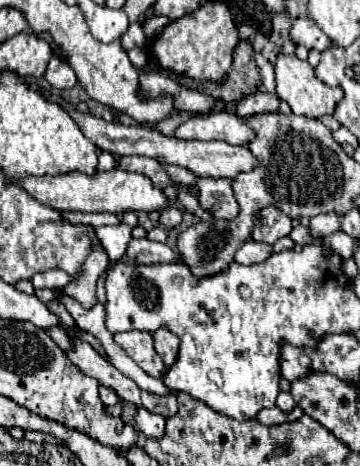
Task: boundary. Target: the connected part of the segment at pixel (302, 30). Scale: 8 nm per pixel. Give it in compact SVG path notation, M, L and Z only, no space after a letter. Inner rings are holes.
M299 17L289 33L291 41L295 41L297 45L305 45L307 49L317 49L317 51L325 51L329 47L333 47L333 41L329 41L329 37L325 37L325 33L317 27L317 23L309 17Z

